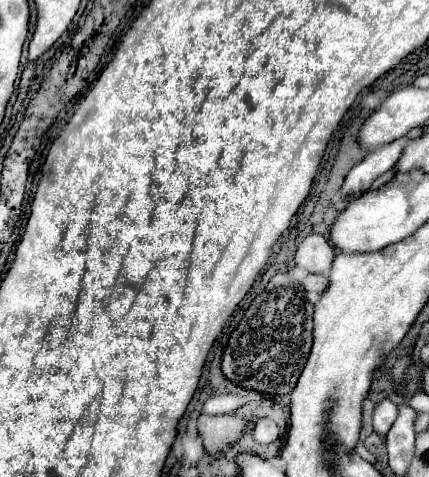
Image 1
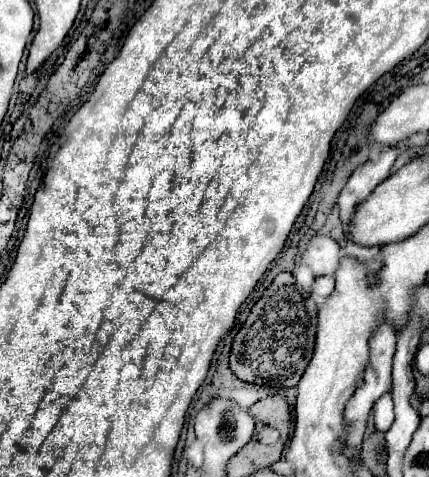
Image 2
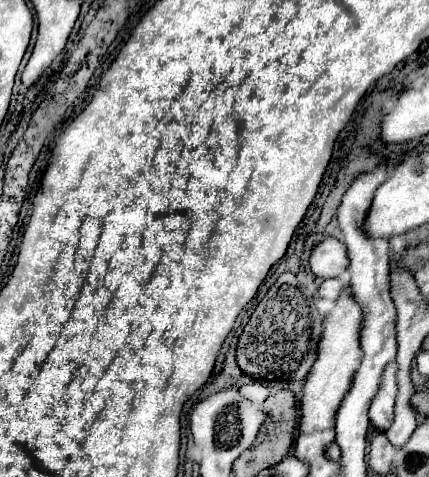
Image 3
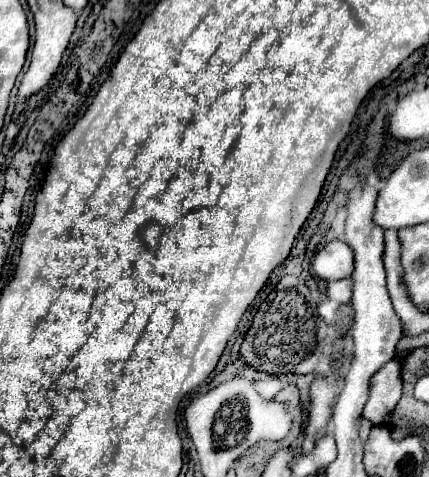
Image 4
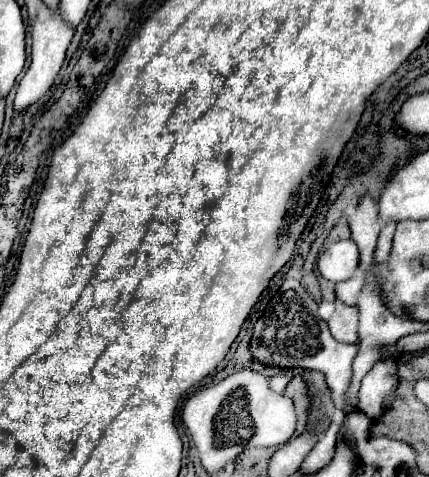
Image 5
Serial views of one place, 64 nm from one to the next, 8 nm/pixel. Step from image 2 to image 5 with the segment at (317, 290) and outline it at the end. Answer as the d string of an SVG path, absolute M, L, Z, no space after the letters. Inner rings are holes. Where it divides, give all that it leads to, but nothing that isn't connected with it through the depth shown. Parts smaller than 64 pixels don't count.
M354 276L354 278L350 278L350 280L344 280L344 282L336 284L334 294L336 294L336 298L342 300L344 304L354 306L354 304L356 304L356 294L360 292L362 284L364 284L364 276Z

